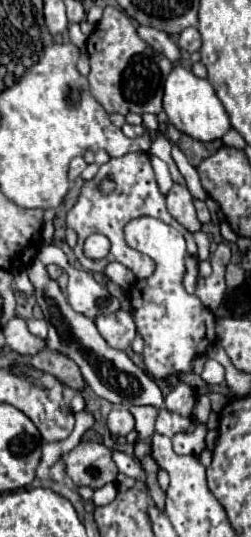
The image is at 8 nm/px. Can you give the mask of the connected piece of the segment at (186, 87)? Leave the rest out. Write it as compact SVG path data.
M175 64L171 74L167 76L165 96L163 96L163 110L167 112L169 122L177 130L181 130L181 132L185 132L191 138L201 140L201 142L219 140L231 130L229 116L227 116L223 104L221 104L221 100L217 98L213 86L209 84L209 80L197 78L191 70L187 70L187 68L179 66L179 64Z

